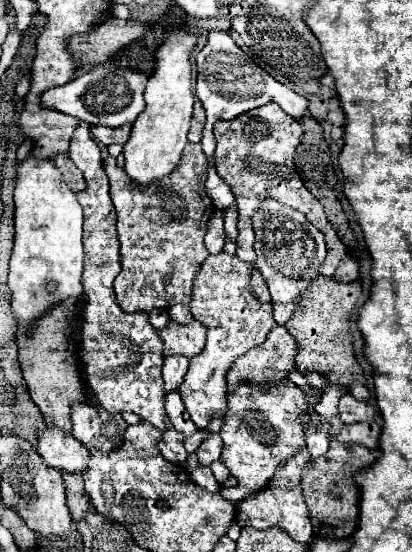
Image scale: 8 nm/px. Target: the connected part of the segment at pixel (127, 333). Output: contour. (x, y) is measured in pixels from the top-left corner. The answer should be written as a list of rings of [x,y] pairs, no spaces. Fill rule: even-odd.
[[[79,122],[71,136],[69,144],[69,156],[75,162],[75,166],[83,172],[87,188],[79,192],[79,202],[85,212],[85,232],[83,232],[83,246],[85,246],[85,262],[83,262],[83,290],[85,290],[85,308],[83,308],[83,326],[81,326],[81,360],[85,364],[85,374],[87,374],[87,384],[95,392],[99,404],[109,410],[109,412],[133,412],[141,420],[147,420],[155,424],[159,430],[165,430],[165,390],[163,390],[163,378],[161,378],[161,368],[163,368],[163,342],[157,336],[157,330],[149,324],[145,312],[133,312],[127,314],[119,308],[115,290],[113,290],[113,280],[121,272],[121,262],[119,262],[119,240],[117,240],[117,216],[115,216],[115,206],[109,198],[109,180],[103,170],[103,160],[99,154],[99,146],[91,138],[89,124]]]

